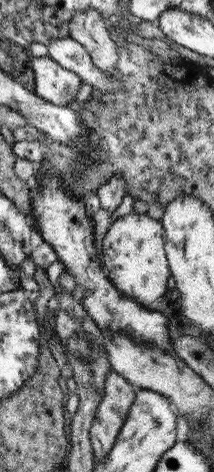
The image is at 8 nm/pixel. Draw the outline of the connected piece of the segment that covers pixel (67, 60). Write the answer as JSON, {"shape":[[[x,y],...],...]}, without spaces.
{"shape":[[[71,37],[50,38],[50,42],[45,46],[48,49],[48,57],[53,62],[78,75],[83,82],[89,84],[94,90],[114,92],[120,88],[120,85],[113,79],[105,82],[104,75],[92,66],[86,50]]]}

